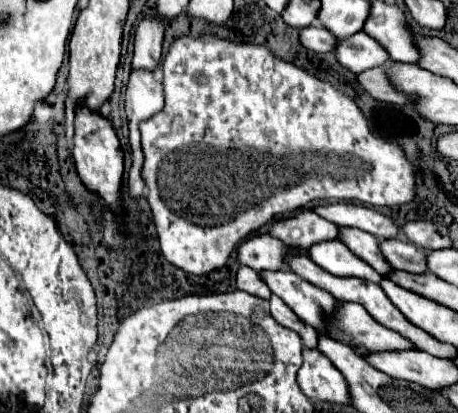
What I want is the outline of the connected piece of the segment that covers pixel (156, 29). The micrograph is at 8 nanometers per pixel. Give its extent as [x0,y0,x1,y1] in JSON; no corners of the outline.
[132,18,164,70]

